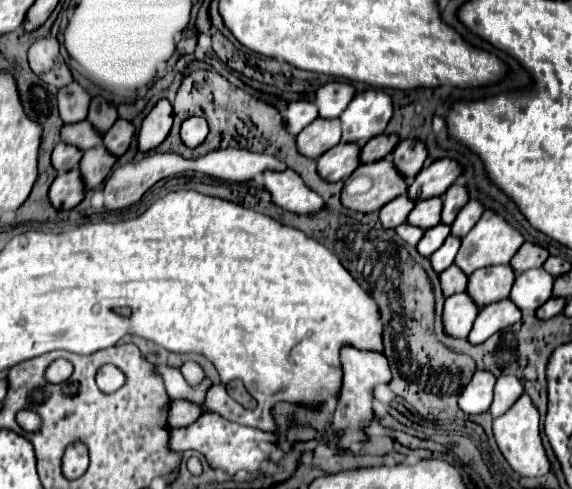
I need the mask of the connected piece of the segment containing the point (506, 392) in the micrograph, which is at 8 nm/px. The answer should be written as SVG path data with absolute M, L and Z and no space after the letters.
M501 376L495 384L495 398L489 408L493 418L499 418L503 412L507 412L507 408L511 408L521 394L523 386L515 376Z

